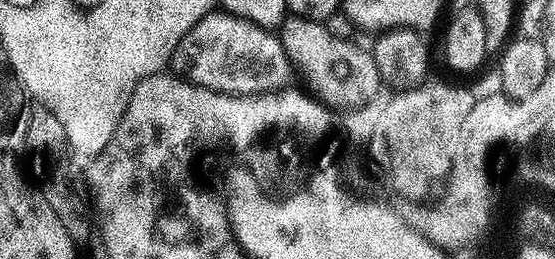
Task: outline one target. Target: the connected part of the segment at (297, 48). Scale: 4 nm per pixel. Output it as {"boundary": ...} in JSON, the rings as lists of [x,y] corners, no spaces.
{"boundary":[[[287,16],[277,33],[292,67],[303,73],[308,86],[306,89],[324,106],[346,112],[357,108],[363,99],[381,87],[377,64],[370,49],[362,50],[351,38],[333,36],[324,23]]]}

